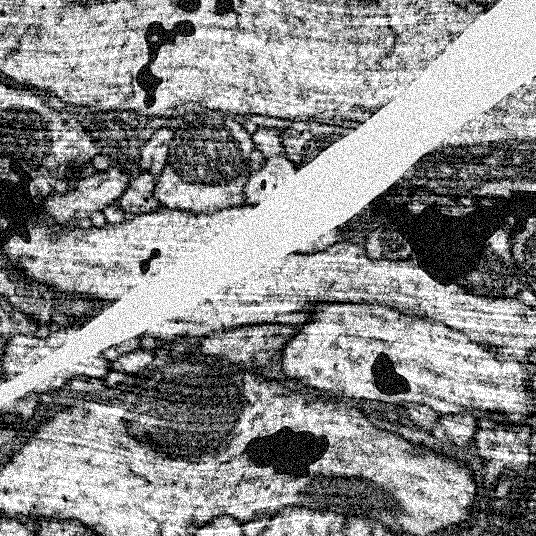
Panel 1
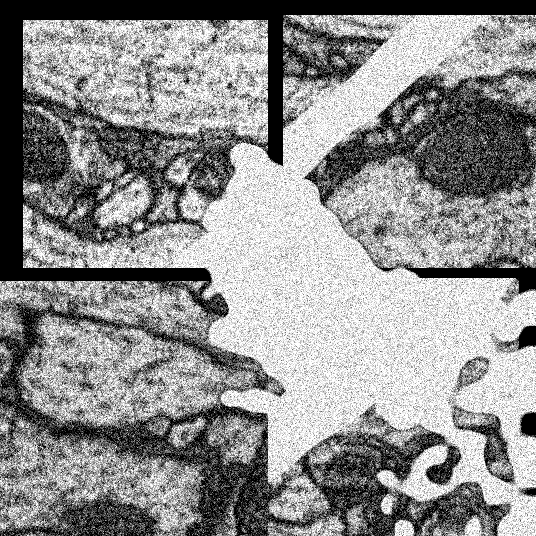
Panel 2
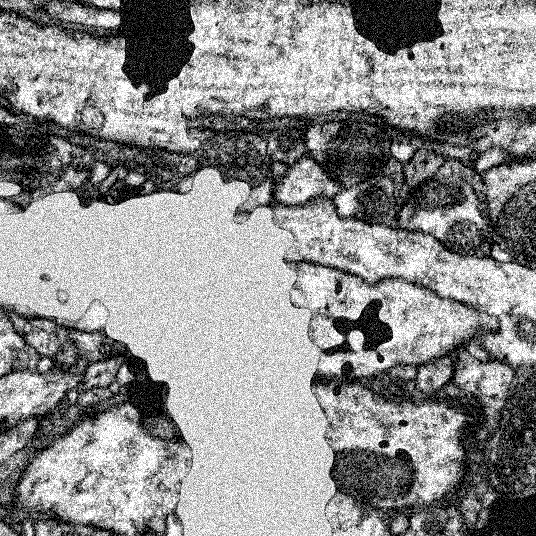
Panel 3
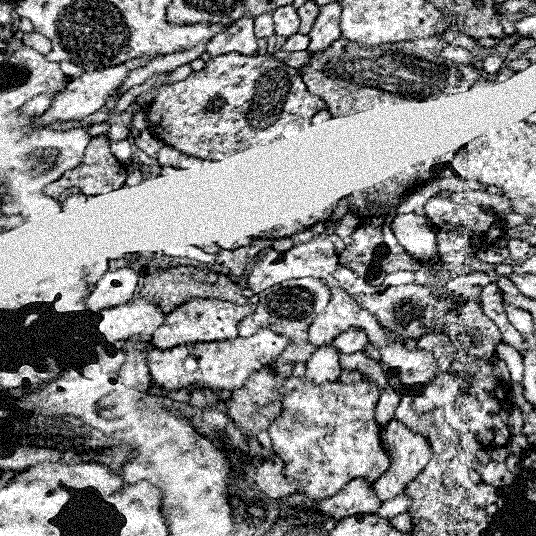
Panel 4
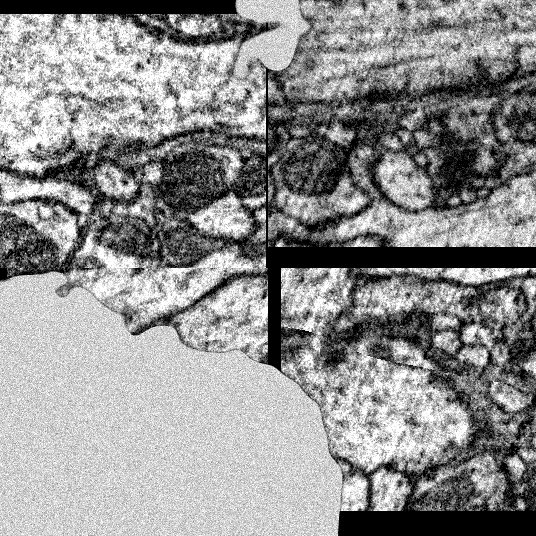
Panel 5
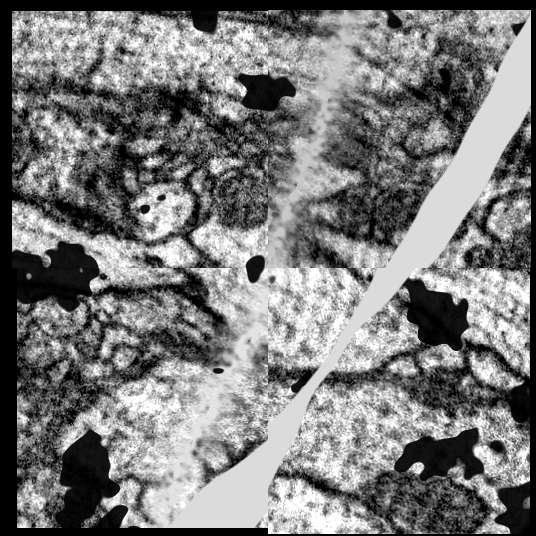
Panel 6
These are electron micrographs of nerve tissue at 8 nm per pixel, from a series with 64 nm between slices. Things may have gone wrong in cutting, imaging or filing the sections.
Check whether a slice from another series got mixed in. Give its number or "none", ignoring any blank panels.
4

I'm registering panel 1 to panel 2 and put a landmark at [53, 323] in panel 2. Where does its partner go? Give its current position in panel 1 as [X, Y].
[314, 305]

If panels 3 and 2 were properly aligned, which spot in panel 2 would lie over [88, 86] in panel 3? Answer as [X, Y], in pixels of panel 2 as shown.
[85, 64]

